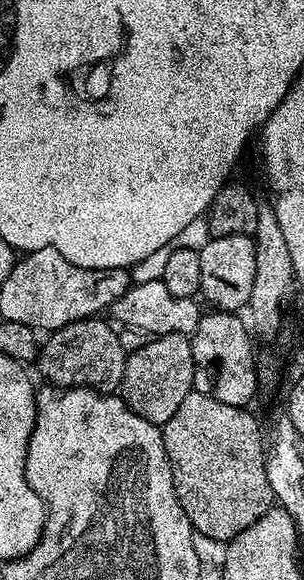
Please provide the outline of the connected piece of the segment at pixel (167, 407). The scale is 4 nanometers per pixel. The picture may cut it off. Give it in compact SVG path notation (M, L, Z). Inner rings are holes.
M157 334L148 344L129 353L122 383L124 403L142 420L150 420L158 427L178 412L178 407L194 387L194 352L192 340L186 334Z

